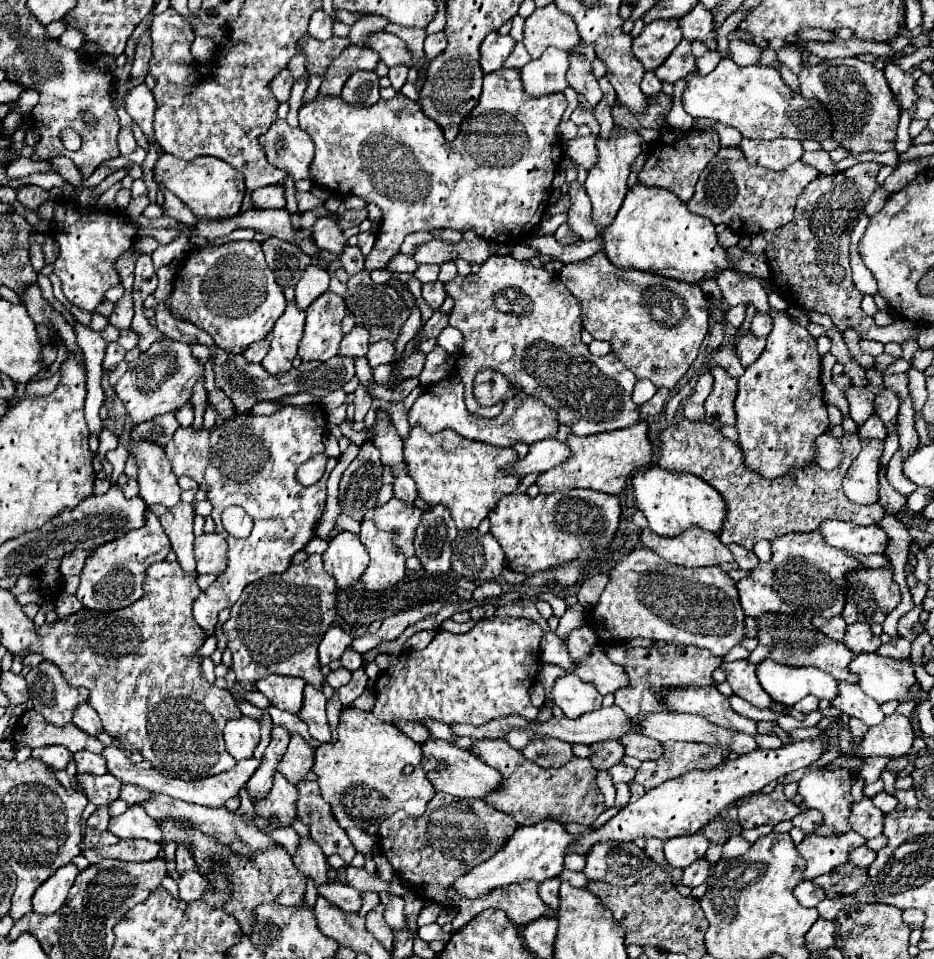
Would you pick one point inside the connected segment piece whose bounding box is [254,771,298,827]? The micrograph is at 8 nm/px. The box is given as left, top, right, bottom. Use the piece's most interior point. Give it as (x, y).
(279, 806)

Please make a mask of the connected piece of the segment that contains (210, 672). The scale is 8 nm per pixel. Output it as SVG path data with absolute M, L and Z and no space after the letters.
M204 657L202 661L200 661L200 667L202 667L202 675L204 675L204 679L206 679L206 683L210 683L210 685L214 685L214 681L216 681L216 675L214 675L214 663L212 663L212 659L210 657Z

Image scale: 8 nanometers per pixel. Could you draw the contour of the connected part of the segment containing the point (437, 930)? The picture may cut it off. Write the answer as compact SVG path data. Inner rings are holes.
M432 923L432 925L420 927L420 929L418 929L418 937L424 939L426 943L430 943L430 941L444 941L444 943L446 943L446 941L452 937L452 933L446 933L446 931L442 931L440 925Z

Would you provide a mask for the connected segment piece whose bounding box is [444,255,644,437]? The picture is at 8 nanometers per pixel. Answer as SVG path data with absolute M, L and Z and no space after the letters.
M492 255L486 259L478 273L456 275L452 281L444 283L446 295L454 299L454 309L448 323L464 335L462 357L456 363L456 371L464 383L464 399L470 413L480 417L496 417L502 411L502 403L482 407L474 399L474 379L478 371L492 369L510 379L516 393L526 393L534 399L548 403L558 415L558 423L568 425L574 435L594 435L604 431L616 431L630 427L644 419L640 405L632 401L632 389L636 377L624 367L616 357L594 357L588 345L580 341L580 321L582 321L582 301L574 297L558 275L550 275L542 267L530 265L530 261L518 261L512 255Z

